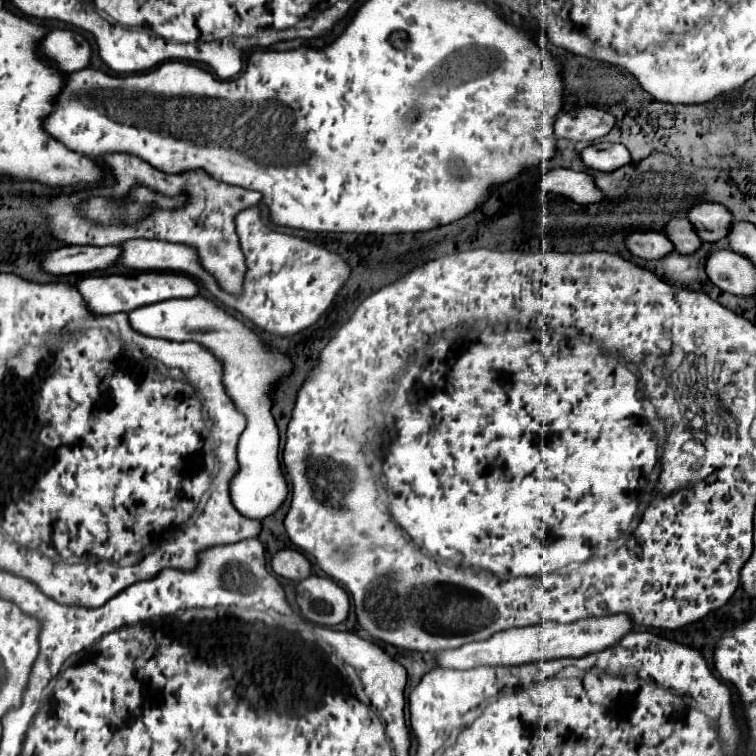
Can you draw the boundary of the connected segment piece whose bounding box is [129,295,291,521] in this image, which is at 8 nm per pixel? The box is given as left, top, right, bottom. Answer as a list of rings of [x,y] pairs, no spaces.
[[[203,297],[189,299],[169,299],[153,305],[133,309],[129,313],[129,325],[141,335],[161,337],[171,341],[197,341],[209,349],[223,365],[223,385],[227,395],[239,413],[245,415],[247,427],[237,443],[237,463],[239,469],[229,483],[229,495],[233,507],[249,519],[265,519],[275,513],[287,497],[287,483],[279,467],[279,435],[275,429],[275,419],[271,415],[269,387],[277,377],[291,371],[291,361],[283,353],[267,351],[261,339],[247,329],[241,321],[227,315],[215,303]]]

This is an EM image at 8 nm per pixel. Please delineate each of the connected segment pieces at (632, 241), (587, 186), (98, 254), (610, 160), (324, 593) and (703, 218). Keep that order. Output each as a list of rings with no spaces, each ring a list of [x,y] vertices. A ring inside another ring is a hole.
[[[629,233],[625,245],[639,259],[661,259],[673,251],[673,243],[663,233]]]
[[[565,167],[549,169],[543,175],[541,185],[547,191],[565,195],[565,197],[569,197],[581,205],[601,201],[601,191],[595,187],[593,177],[583,173],[583,171],[573,171],[573,169],[565,169]]]
[[[59,247],[49,251],[39,265],[49,275],[91,273],[111,267],[119,253],[119,247]]]
[[[599,141],[585,147],[579,155],[585,167],[595,169],[595,171],[613,171],[613,169],[619,169],[621,165],[631,163],[629,151],[623,145],[615,145],[615,143]]]
[[[311,575],[297,583],[297,605],[311,623],[333,627],[349,613],[349,595],[329,577]]]
[[[695,203],[689,213],[687,219],[693,223],[695,233],[703,239],[703,241],[719,241],[727,235],[729,223],[733,221],[731,213],[721,205],[721,203]]]

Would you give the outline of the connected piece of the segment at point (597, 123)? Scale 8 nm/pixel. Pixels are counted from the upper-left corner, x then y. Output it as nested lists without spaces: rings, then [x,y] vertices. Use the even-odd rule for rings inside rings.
[[[575,107],[555,121],[555,137],[591,143],[607,135],[615,125],[615,117],[599,107]]]

